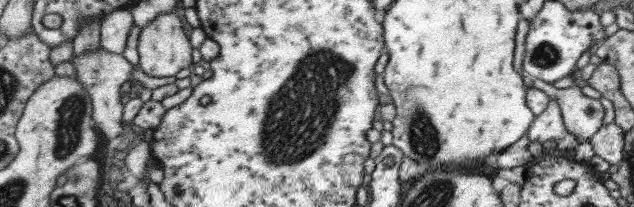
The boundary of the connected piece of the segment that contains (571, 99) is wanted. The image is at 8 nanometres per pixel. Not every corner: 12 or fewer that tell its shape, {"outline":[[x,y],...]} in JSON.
{"outline":[[577,86],[533,88],[556,102],[564,128],[580,142],[602,127],[604,108]]}

